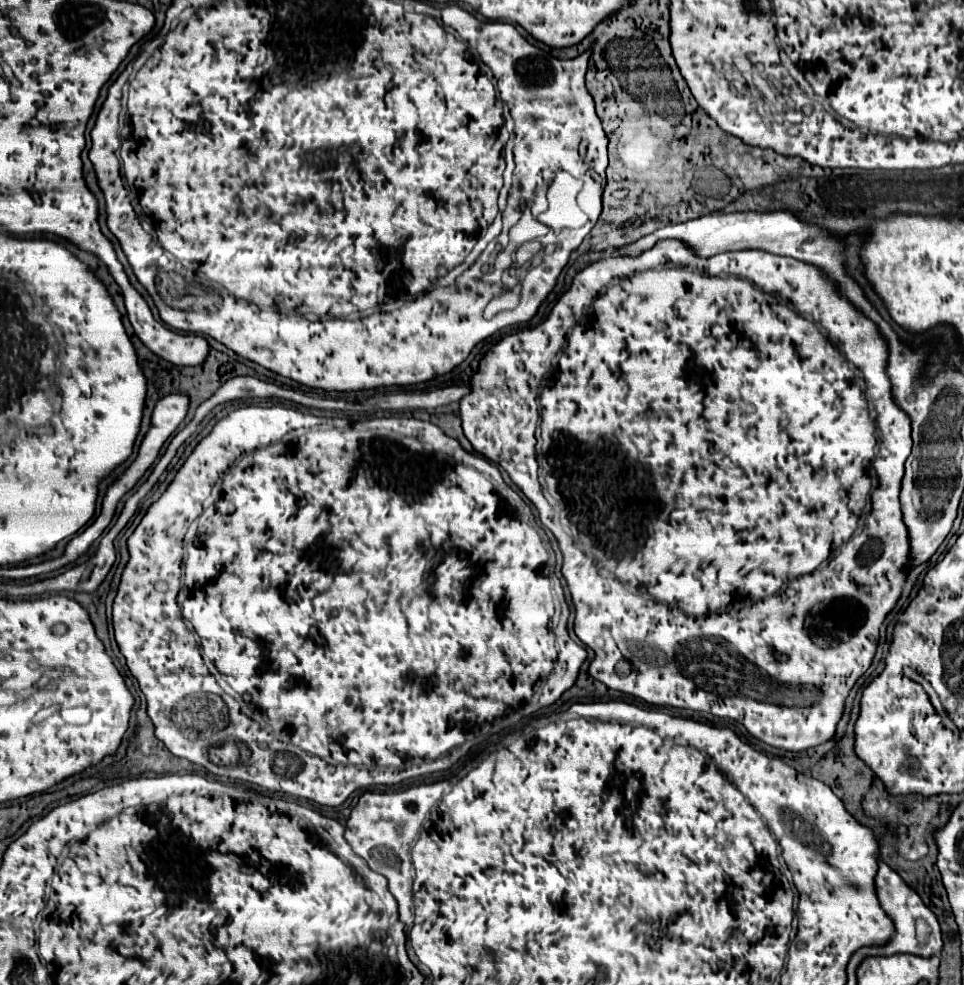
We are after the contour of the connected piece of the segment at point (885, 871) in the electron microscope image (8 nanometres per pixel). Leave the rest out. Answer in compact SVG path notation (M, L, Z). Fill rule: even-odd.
M880 862L880 868L878 868L878 874L876 874L876 892L878 892L878 900L882 904L882 908L886 910L886 914L894 920L894 926L896 926L896 936L894 940L890 940L886 946L882 946L882 956L892 956L892 954L898 954L898 952L910 952L914 956L940 956L942 952L942 930L940 930L940 924L938 924L938 918L936 914L922 902L922 898L916 894L914 888L910 888L892 868L888 868L884 862ZM916 918L924 918L930 928L932 928L932 934L930 934L930 940L926 944L926 948L918 948L918 942L916 942L916 930L914 930L914 920Z

